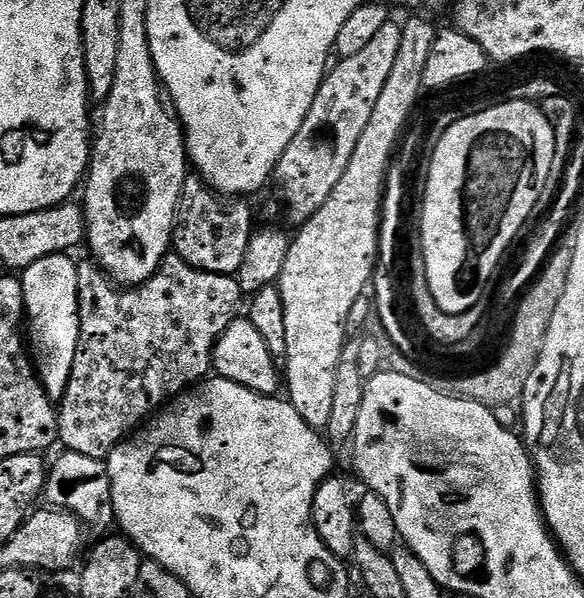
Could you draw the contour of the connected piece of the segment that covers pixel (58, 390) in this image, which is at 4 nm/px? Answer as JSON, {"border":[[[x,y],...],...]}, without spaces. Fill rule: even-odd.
{"border":[[[69,254],[39,258],[39,262],[31,262],[20,273],[23,286],[23,302],[27,321],[27,348],[31,353],[33,367],[44,386],[49,399],[60,402],[67,390],[67,382],[71,378],[71,366],[75,366],[75,350],[79,346],[79,278],[77,277],[76,259]]]}

